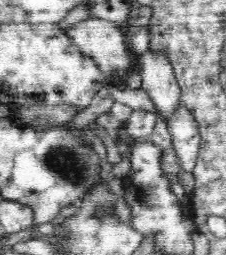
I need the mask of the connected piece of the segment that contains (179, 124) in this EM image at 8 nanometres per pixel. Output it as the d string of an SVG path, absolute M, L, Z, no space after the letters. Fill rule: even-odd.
M181 102L170 114L166 124L182 170L193 173L201 143L198 122L193 117L193 113Z

